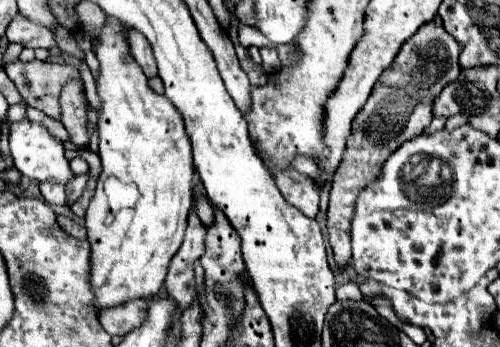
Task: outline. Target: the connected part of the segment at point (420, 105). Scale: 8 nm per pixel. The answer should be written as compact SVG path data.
M435 16L401 46L391 66L379 76L377 84L373 86L369 100L355 116L353 132L347 138L347 148L333 176L327 210L329 244L339 264L345 264L351 258L351 216L359 188L365 188L369 182L379 178L383 162L395 148L399 148L399 144L415 138L429 126L433 118L431 108L435 96L461 72L461 50L463 46L443 28L441 18Z

